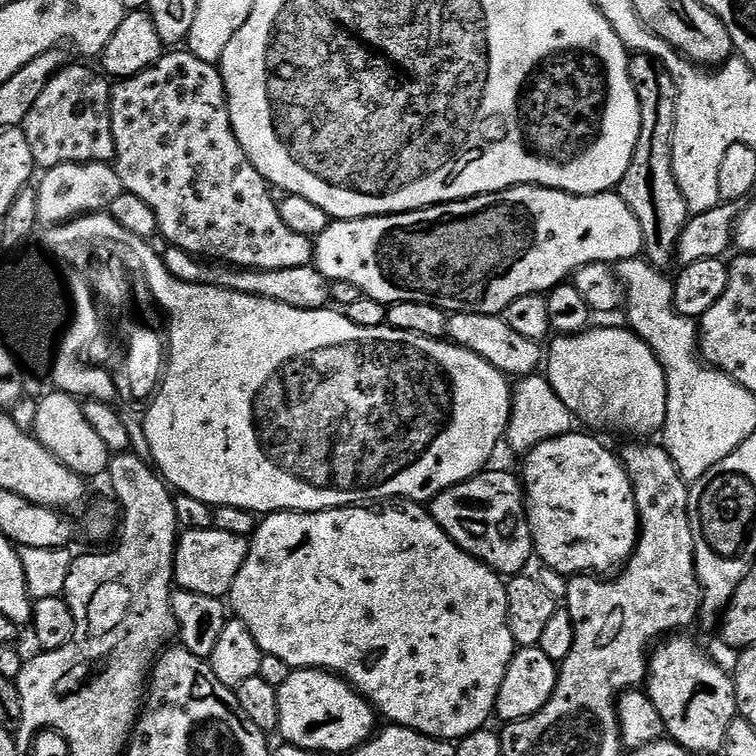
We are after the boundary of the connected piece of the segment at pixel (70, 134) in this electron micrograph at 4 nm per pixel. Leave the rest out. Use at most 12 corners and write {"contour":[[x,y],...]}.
{"contour":[[65,66],[22,131],[41,169],[116,159],[112,89]]}

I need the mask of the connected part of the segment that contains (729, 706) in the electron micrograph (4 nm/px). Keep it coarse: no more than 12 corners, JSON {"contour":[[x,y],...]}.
{"contour":[[687,635],[655,645],[646,691],[665,733],[723,753],[736,681]]}

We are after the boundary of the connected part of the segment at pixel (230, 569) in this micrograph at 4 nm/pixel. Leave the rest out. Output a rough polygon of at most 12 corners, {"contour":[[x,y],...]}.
{"contour":[[216,527],[185,531],[175,583],[227,597],[249,537]]}

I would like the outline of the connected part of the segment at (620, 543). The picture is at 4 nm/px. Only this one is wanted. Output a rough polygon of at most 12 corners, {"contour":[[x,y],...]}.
{"contour":[[573,430],[523,457],[535,555],[564,578],[628,563],[624,461]]}

